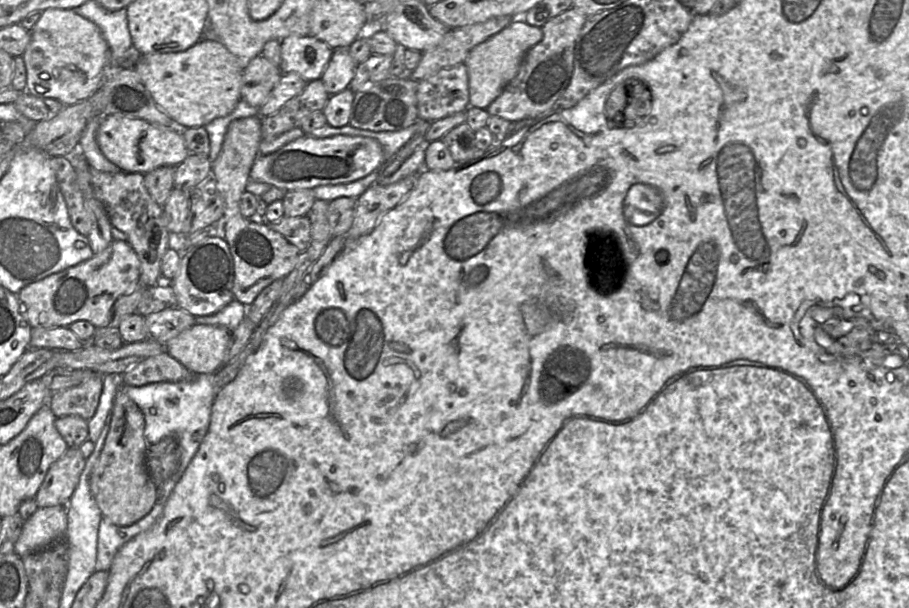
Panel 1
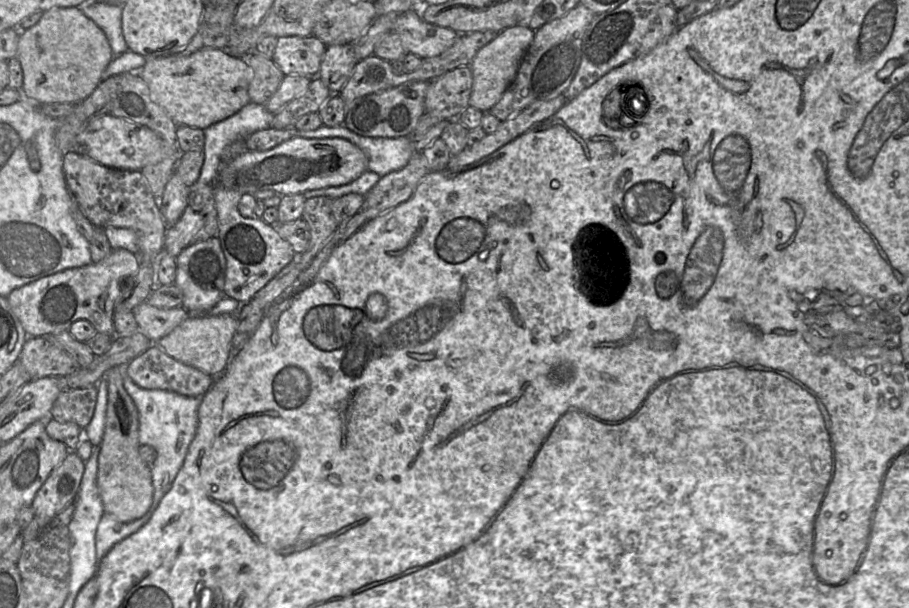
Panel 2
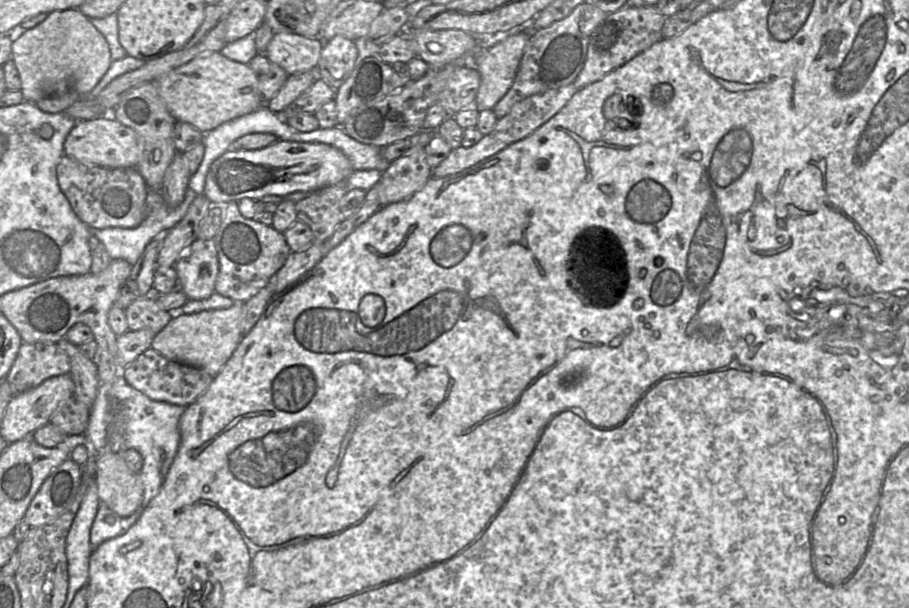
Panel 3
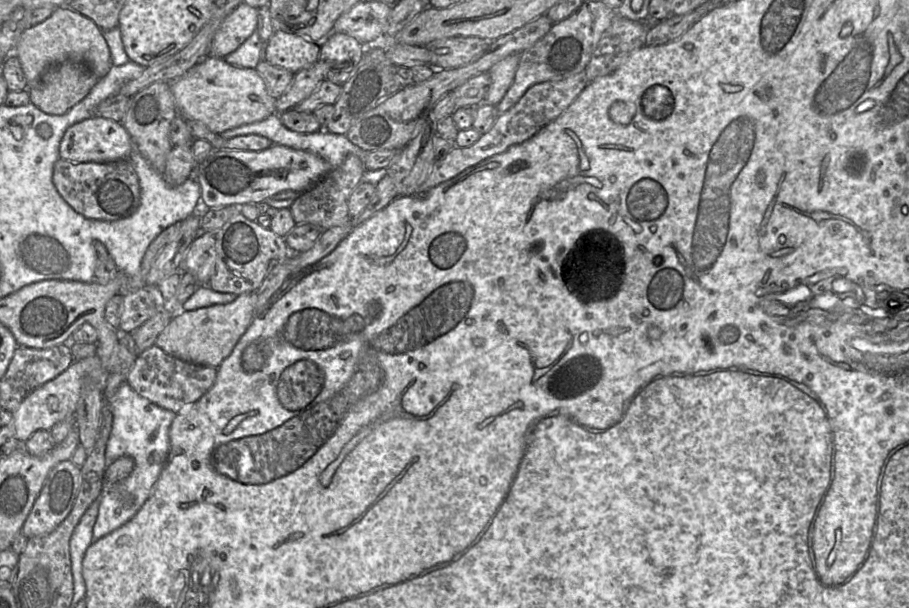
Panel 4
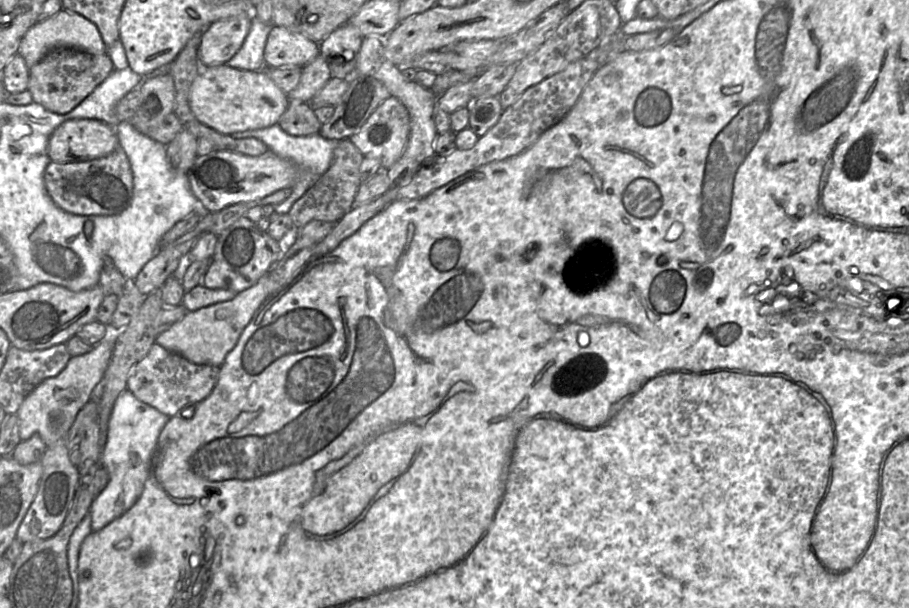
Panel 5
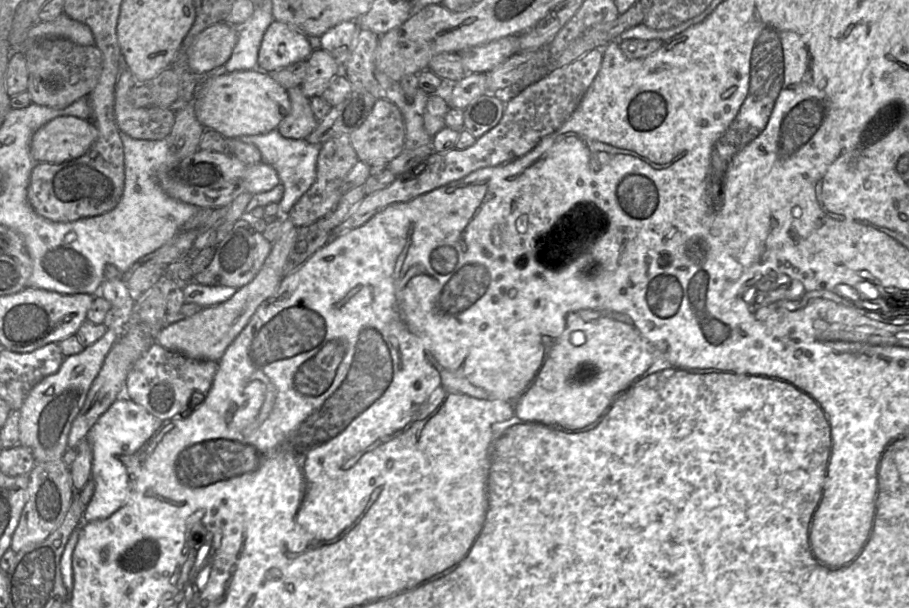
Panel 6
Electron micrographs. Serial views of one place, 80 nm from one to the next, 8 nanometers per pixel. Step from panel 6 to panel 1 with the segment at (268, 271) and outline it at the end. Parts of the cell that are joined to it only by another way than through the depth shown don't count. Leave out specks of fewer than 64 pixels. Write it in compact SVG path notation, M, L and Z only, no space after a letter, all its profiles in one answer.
M194 324L165 343L165 350L192 374L214 374L224 365L231 331L224 326Z

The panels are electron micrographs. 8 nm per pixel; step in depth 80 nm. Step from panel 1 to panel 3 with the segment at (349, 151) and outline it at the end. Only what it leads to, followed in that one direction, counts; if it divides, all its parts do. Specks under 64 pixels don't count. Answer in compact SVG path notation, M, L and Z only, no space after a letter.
M278 140L256 150L227 150L209 167L203 194L212 204L240 201L250 198L260 200L266 195L286 196L293 192L314 192L321 188L345 181L354 171L352 164L339 149L323 143L293 142Z

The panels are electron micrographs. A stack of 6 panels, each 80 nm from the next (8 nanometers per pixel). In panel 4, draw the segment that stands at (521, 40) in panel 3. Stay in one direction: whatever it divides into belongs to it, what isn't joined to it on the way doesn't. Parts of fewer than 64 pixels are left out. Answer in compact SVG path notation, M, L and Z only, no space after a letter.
M512 54L496 63L488 74L491 84L483 103L497 106L514 81L516 70L520 62L520 54Z

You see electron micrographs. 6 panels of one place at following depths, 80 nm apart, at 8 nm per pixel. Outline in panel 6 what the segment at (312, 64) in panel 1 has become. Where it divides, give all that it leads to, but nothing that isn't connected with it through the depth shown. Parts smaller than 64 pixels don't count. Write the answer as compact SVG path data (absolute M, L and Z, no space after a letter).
M273 21L266 30L258 53L258 67L275 72L294 63L307 60L313 49L308 36L290 25Z

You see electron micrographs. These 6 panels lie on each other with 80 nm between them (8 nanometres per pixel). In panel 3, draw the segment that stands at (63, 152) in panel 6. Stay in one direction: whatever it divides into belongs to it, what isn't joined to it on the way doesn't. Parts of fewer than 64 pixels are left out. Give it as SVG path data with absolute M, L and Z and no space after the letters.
M113 112L92 120L78 121L64 142L64 154L85 164L107 168L136 167L143 153L143 140L137 133L117 121Z

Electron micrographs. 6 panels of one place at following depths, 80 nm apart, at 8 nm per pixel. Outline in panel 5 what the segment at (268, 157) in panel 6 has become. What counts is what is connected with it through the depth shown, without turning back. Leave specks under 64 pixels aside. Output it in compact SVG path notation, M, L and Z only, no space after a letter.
M279 123L263 129L236 132L230 136L235 139L256 138L266 144L270 151L283 159L291 161L300 170L299 177L291 188L290 196L283 202L274 205L275 212L279 215L288 214L293 204L329 169L334 150L339 142L339 140L326 139L320 134L292 136L283 131Z

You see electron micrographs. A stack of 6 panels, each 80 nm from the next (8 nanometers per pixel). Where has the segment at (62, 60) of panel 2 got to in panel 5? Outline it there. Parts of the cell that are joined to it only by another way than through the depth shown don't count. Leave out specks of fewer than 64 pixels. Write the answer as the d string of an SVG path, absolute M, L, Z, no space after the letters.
M63 8L54 16L36 22L26 32L20 42L18 54L24 58L28 68L31 68L49 51L60 47L79 49L91 54L107 53L107 48L97 26L82 15Z

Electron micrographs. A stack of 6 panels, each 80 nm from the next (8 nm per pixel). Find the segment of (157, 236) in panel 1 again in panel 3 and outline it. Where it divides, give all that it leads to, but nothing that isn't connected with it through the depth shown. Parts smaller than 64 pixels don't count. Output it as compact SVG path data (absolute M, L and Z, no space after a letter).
M63 155L56 168L59 187L73 211L87 225L96 229L135 228L147 215L148 186L136 167L107 168L79 162Z

